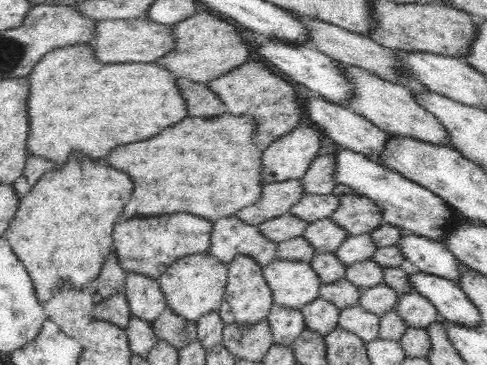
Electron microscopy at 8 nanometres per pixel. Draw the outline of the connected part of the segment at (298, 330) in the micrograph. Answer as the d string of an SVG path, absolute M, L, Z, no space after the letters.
M273 304L266 320L272 330L274 344L278 345L290 346L306 328L301 310L278 304Z

